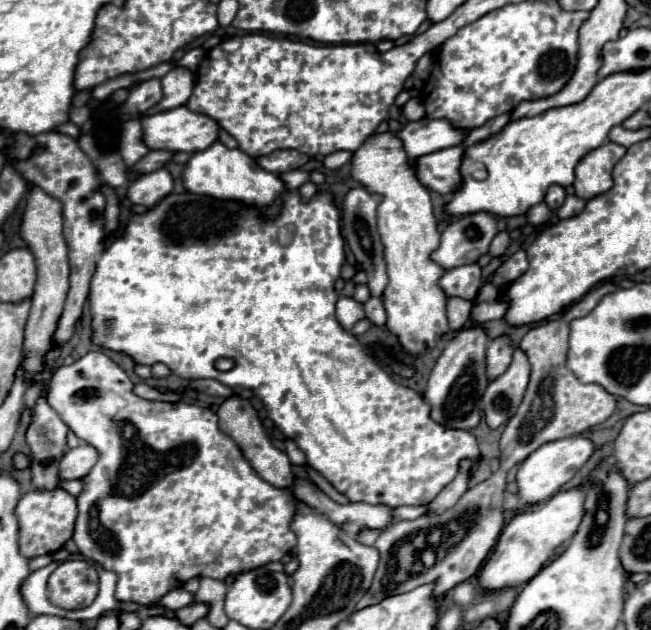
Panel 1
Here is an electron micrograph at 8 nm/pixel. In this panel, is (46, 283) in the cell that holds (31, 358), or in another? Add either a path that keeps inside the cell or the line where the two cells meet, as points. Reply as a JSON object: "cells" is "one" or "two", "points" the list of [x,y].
{"cells":"one","points":[[52,307]]}

